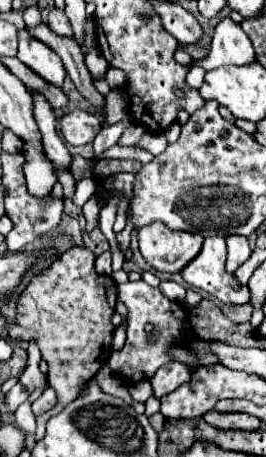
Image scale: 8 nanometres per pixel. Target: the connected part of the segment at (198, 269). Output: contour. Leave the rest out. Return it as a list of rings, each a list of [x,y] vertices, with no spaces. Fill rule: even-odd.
[[[215,236],[215,238],[205,238],[201,252],[195,256],[195,260],[191,260],[191,264],[187,264],[181,270],[183,280],[199,290],[209,292],[211,296],[215,296],[217,300],[225,302],[225,304],[245,304],[249,302],[249,288],[243,288],[235,276],[225,272],[225,256],[227,256],[227,246],[225,246],[225,238]]]

